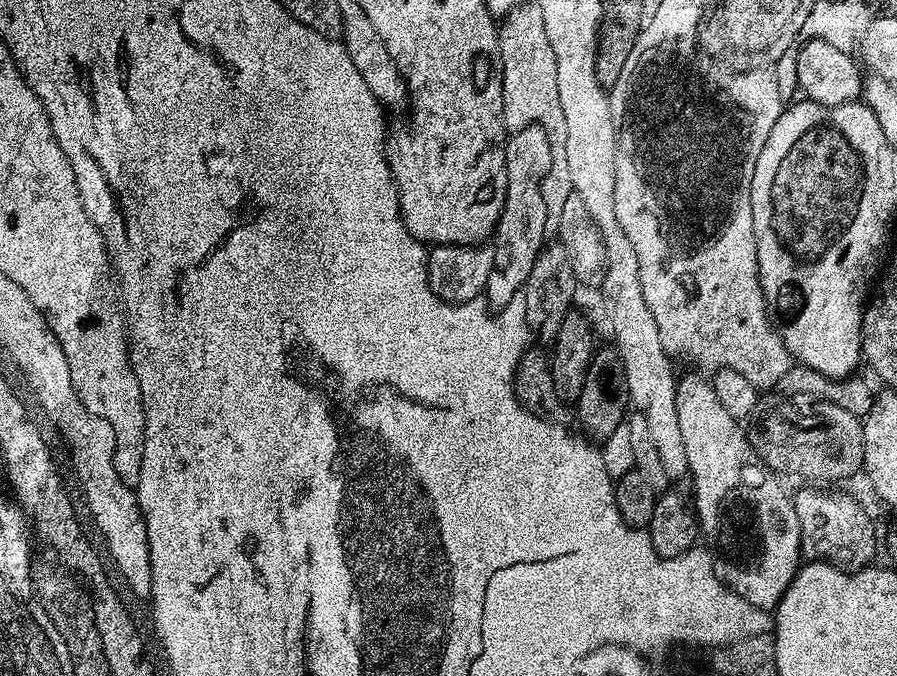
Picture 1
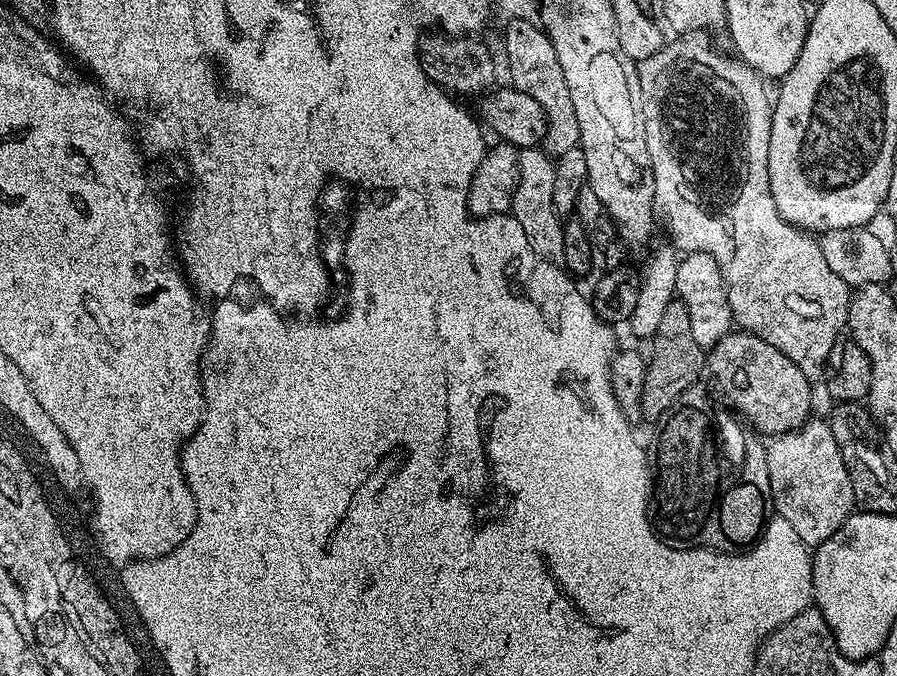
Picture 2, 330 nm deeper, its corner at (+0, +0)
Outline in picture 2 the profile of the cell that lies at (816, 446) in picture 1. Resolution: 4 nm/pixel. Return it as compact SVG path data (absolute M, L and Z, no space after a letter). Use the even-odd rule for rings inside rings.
M743 330L727 332L707 353L707 357L710 364L715 365L715 369L719 371L719 375L714 379L715 387L724 391L725 398L745 416L745 421L749 425L758 424L760 434L765 437L773 431L778 434L793 432L795 428L801 428L803 424L807 424L813 415L813 381L808 380L806 374L802 374L802 370L798 370L798 366L794 366L794 362L790 362L790 358L786 358L786 354L782 354L782 350L770 346L770 342L754 335L753 332Z

